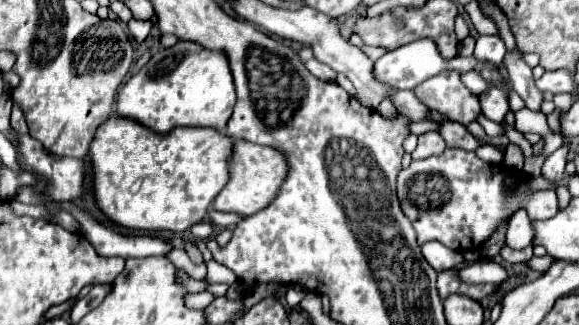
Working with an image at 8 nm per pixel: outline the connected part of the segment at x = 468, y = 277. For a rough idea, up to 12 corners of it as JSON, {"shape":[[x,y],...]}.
{"shape":[[487,260],[459,267],[463,283],[503,283],[507,271]]}

